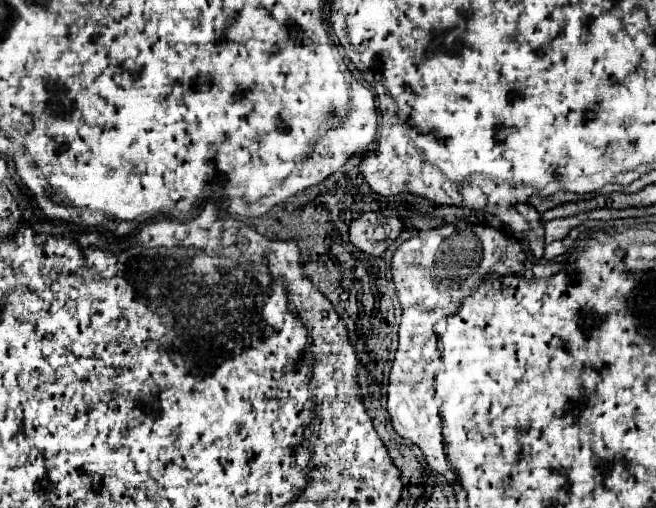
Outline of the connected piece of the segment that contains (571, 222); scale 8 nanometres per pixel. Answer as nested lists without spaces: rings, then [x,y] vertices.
[[[578,212],[576,216],[568,216],[568,218],[556,218],[544,224],[544,232],[546,232],[546,244],[564,238],[574,226],[582,224],[586,220],[586,212]]]

